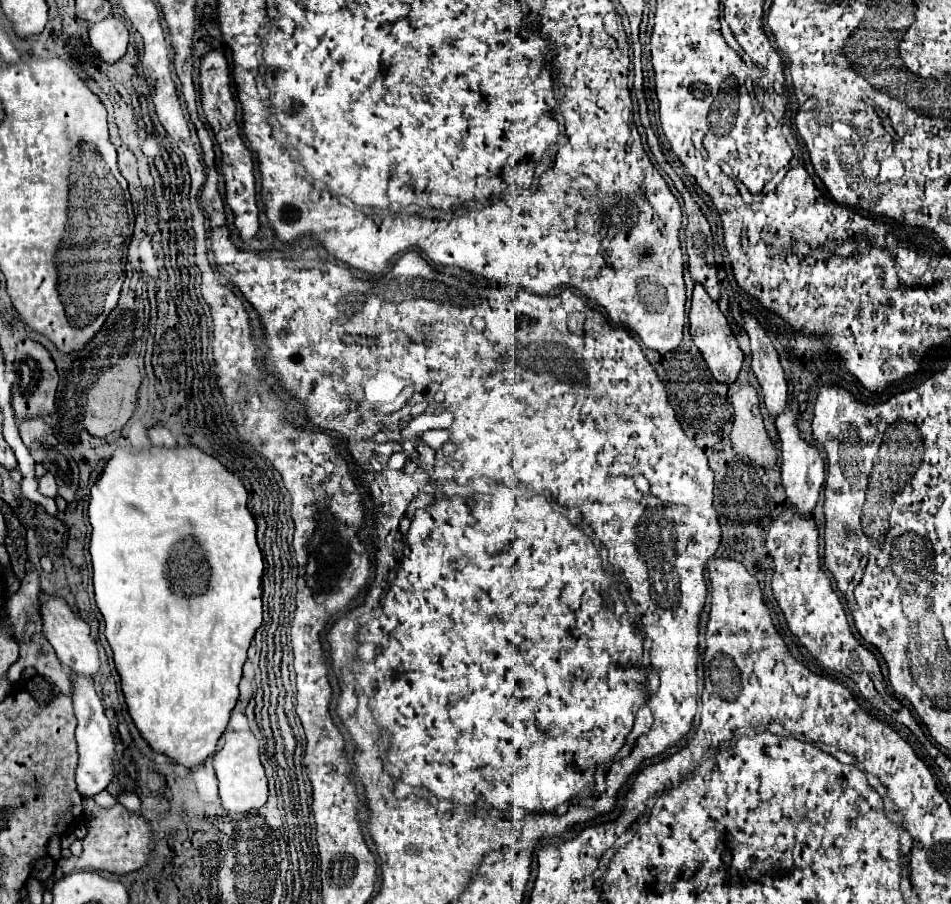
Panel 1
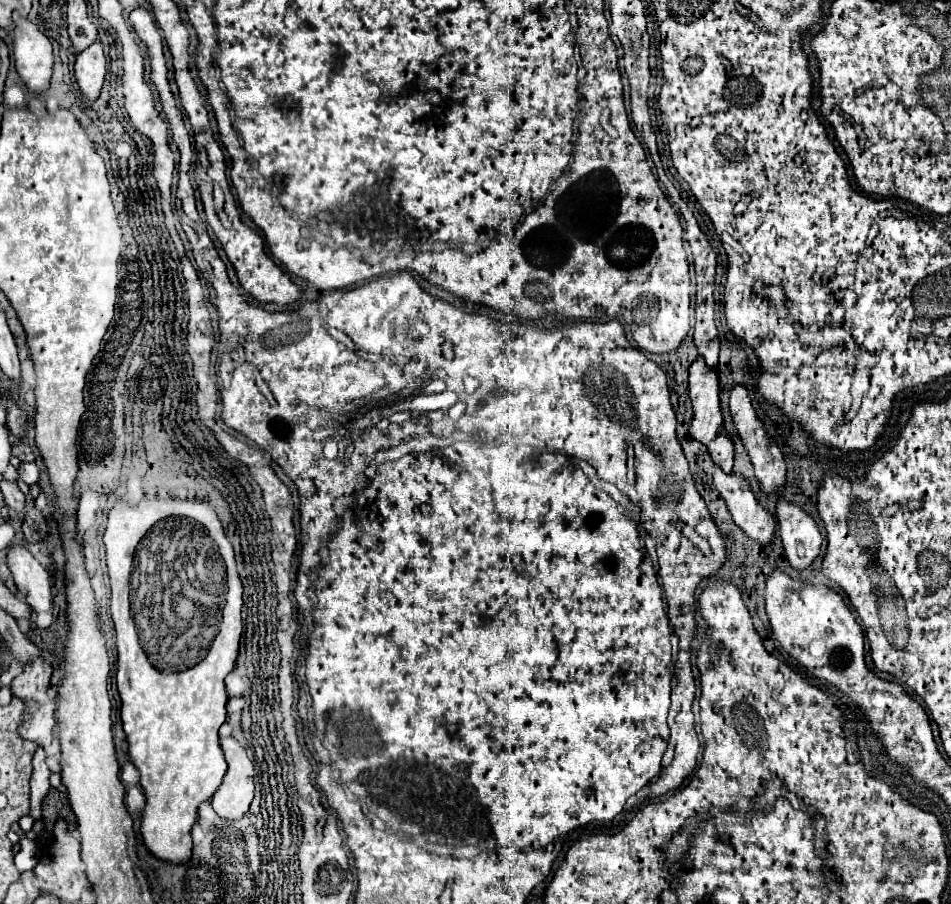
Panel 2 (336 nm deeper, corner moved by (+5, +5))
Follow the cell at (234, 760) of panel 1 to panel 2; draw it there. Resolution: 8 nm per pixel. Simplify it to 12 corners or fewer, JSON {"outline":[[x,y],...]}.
{"outline":[[224,737],[228,771],[212,797],[224,819],[240,819],[254,799],[254,765]]}

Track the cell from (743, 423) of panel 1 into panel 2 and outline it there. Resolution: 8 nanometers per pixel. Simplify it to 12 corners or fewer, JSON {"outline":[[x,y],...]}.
{"outline":[[716,467],[714,485],[734,523],[770,543],[774,515],[760,505],[748,479]]}

